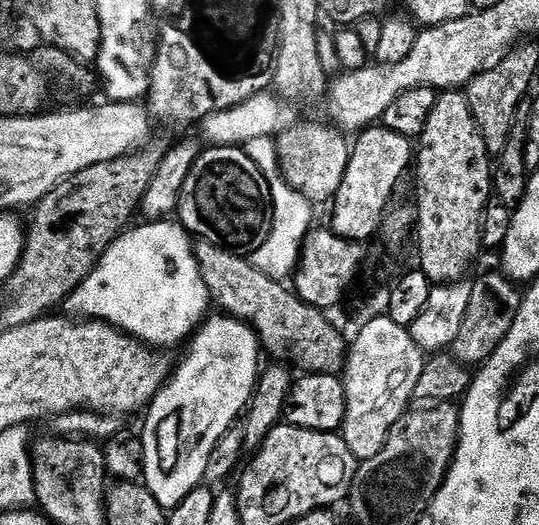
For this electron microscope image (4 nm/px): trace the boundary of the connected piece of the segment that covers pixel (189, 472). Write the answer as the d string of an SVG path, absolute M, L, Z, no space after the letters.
M211 314L194 332L188 343L190 352L187 353L186 360L179 367L177 364L166 386L158 391L158 396L151 401L148 408L150 423L154 426L152 447L154 451L158 450L158 460L155 463L153 460L145 468L144 483L150 488L156 501L160 501L160 505L167 509L175 508L193 490L203 486L212 451L229 433L230 428L243 418L254 392L258 390L260 372L264 367L264 344L258 332L249 323L230 314L217 314Z

